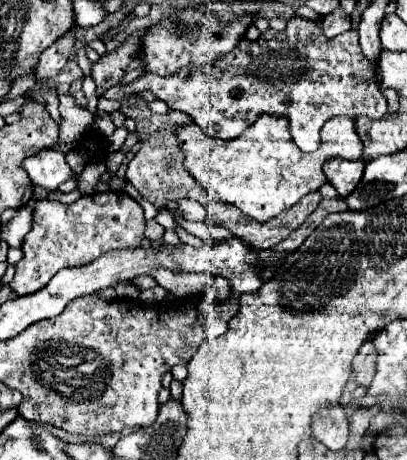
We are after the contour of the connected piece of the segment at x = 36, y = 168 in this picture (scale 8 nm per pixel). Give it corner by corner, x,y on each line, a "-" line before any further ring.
40,151
38,155
32,155
24,163
30,179
34,185
40,185
48,191
56,191
58,185
64,181
70,181
74,177
70,165
66,163
66,153
62,151

